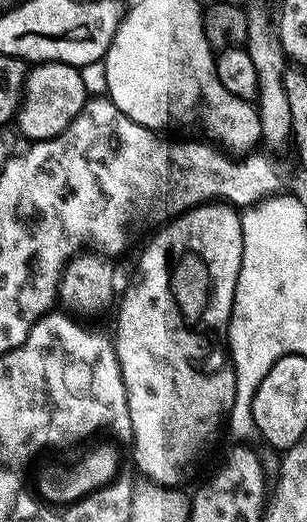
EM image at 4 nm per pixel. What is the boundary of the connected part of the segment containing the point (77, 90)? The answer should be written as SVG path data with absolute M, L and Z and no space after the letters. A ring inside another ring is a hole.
M56 60L50 62L39 62L34 65L35 68L27 78L27 92L25 88L25 97L17 113L17 125L28 136L28 141L48 140L54 136L59 136L77 118L83 110L84 104L89 99L87 93L87 84L83 81L84 73L80 69L74 68L72 64L62 64Z

